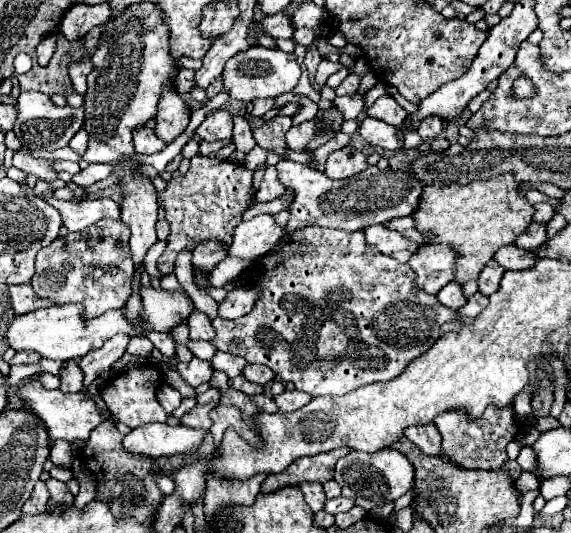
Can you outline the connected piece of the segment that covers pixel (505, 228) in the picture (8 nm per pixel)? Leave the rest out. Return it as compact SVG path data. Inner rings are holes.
M500 174L488 180L476 180L470 184L442 184L434 182L424 186L424 200L416 210L416 228L434 234L434 244L444 242L456 248L456 280L460 284L474 280L476 274L494 258L498 248L514 244L520 234L532 224L536 208L526 200L522 182L512 174Z

